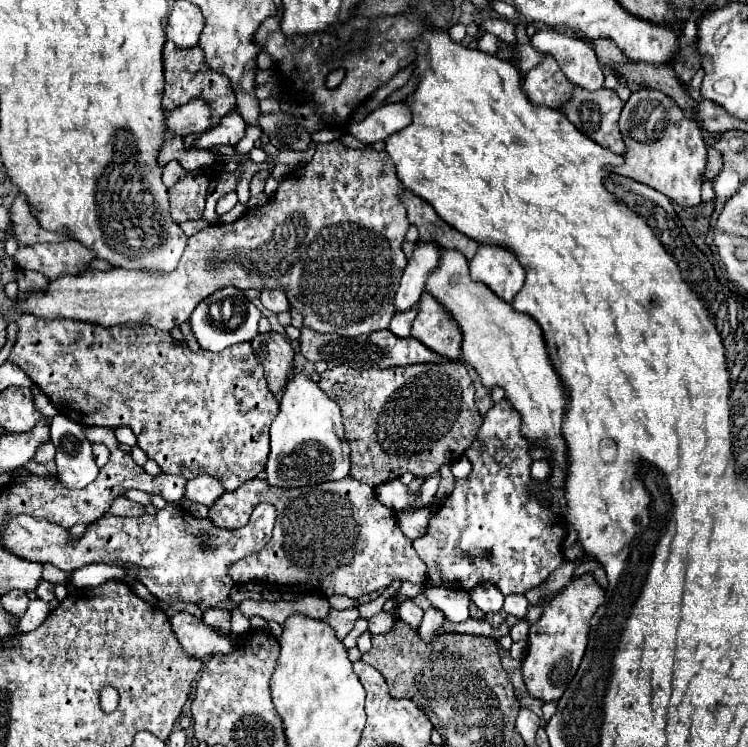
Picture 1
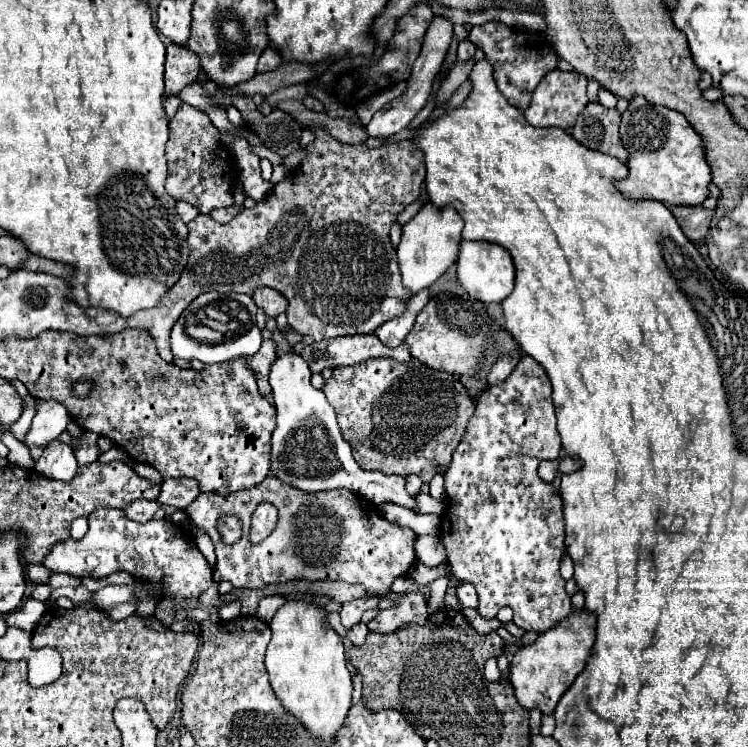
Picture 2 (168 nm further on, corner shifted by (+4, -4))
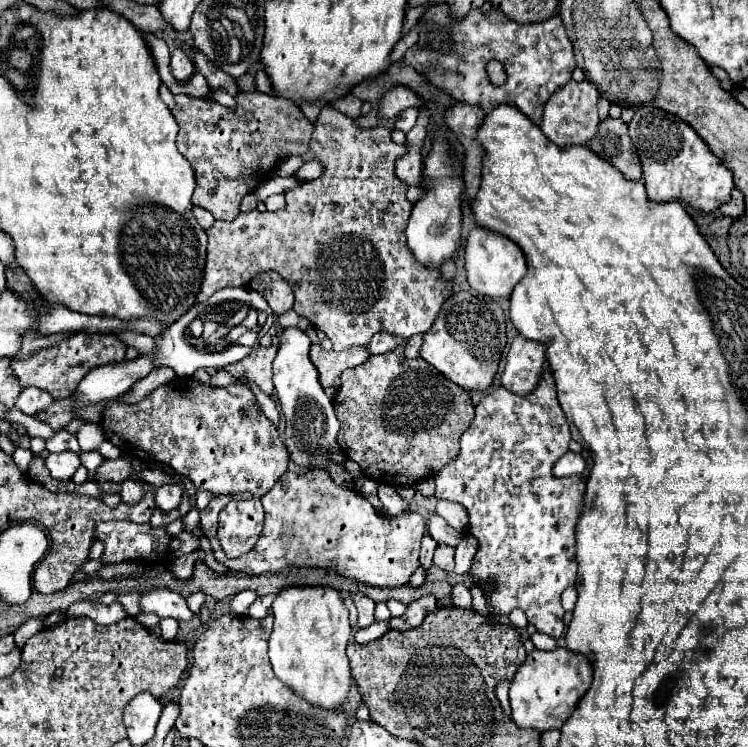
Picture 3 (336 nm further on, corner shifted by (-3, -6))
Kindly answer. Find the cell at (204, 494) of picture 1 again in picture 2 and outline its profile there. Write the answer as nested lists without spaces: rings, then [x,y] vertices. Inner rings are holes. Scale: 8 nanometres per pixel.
[[[163,479],[157,503],[185,509],[189,501],[195,501],[197,493],[201,493],[197,485],[199,485],[197,481],[189,481],[189,479]]]

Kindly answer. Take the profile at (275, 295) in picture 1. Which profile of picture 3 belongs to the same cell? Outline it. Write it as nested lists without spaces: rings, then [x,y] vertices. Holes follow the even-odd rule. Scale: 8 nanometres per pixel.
[[[262,273],[258,277],[252,279],[250,287],[254,291],[258,291],[270,305],[270,309],[276,313],[276,315],[282,315],[286,311],[292,309],[294,305],[294,295],[292,295],[292,289],[288,283],[284,283],[284,279],[276,273]]]

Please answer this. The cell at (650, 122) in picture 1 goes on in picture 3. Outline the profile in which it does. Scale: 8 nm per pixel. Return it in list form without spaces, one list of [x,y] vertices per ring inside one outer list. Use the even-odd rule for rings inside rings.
[[[644,105],[636,109],[628,131],[642,161],[642,177],[650,201],[684,201],[700,211],[716,211],[718,205],[730,201],[732,171],[724,167],[686,121],[658,107]]]

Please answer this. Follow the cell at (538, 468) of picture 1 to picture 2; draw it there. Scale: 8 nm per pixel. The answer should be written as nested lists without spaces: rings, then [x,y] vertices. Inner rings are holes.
[[[543,461],[541,465],[539,465],[539,477],[543,479],[543,481],[553,481],[555,479],[555,475],[557,475],[557,471],[559,471],[559,461]]]

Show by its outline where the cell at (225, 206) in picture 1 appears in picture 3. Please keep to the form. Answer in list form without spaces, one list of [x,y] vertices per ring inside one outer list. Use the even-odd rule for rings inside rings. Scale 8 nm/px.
[[[260,91],[238,95],[236,111],[222,107],[210,99],[194,99],[186,95],[176,97],[176,107],[172,109],[174,119],[178,121],[178,151],[192,163],[196,175],[196,189],[192,195],[192,203],[210,211],[216,219],[232,221],[240,213],[240,201],[246,193],[250,193],[260,181],[270,177],[270,171],[290,155],[304,155],[308,151],[310,135],[314,125],[304,117],[294,101],[274,95],[264,95]]]

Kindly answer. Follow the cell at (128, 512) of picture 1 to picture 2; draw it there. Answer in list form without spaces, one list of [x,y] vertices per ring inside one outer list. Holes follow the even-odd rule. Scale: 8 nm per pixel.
[[[141,499],[141,501],[133,501],[129,507],[125,507],[125,513],[127,513],[127,517],[131,521],[147,523],[147,521],[153,519],[157,509],[159,509],[157,501],[145,501],[145,499]]]

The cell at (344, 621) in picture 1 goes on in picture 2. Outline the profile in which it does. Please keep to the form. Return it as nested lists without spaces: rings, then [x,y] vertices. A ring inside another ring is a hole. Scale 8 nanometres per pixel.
[[[369,597],[369,599],[353,599],[349,603],[343,605],[341,609],[341,623],[351,629],[353,625],[357,625],[361,621],[361,615],[367,611],[367,609],[375,609],[377,607],[377,597]]]

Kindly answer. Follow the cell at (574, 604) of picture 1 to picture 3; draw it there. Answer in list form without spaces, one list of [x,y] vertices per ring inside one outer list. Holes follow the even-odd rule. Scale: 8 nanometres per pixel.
[[[558,647],[554,651],[534,649],[528,653],[526,661],[518,667],[512,687],[510,687],[510,705],[512,719],[518,727],[532,727],[538,731],[560,729],[562,723],[570,717],[572,707],[580,701],[580,697],[588,691],[592,683],[592,665],[590,661],[566,647]]]

